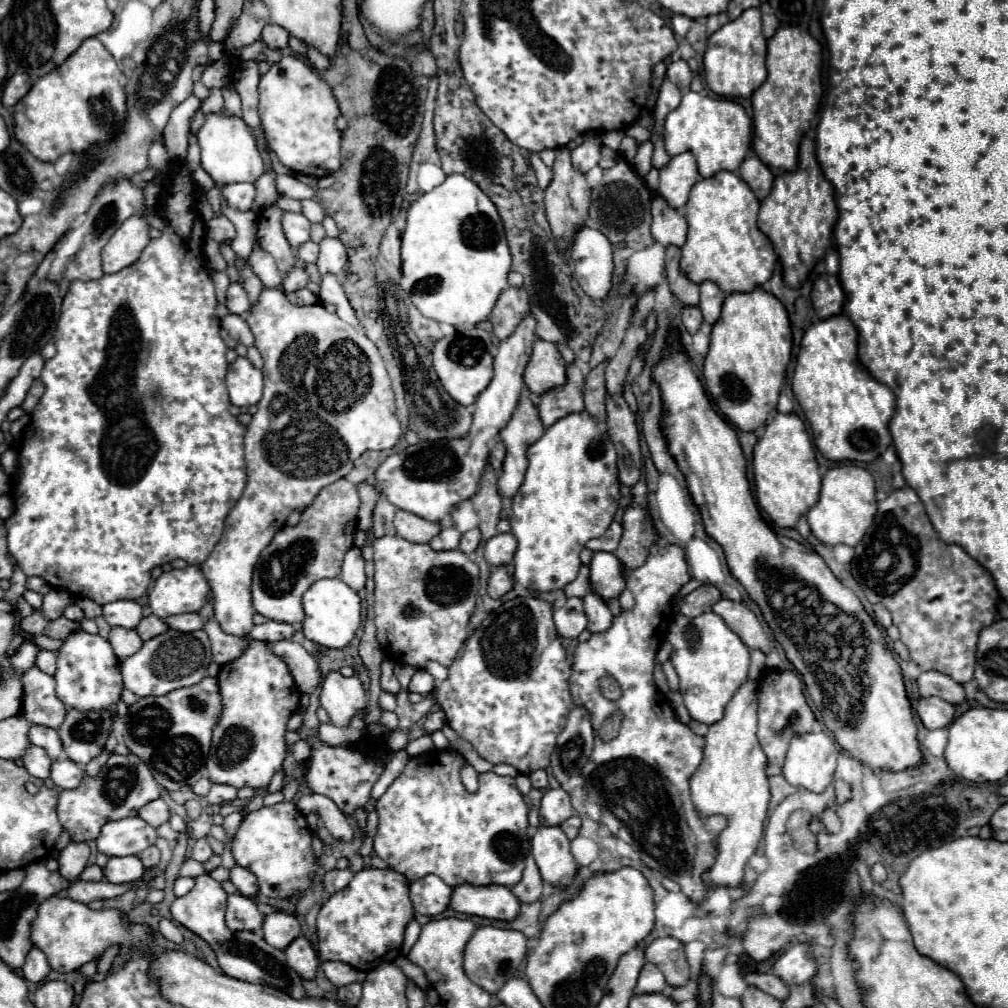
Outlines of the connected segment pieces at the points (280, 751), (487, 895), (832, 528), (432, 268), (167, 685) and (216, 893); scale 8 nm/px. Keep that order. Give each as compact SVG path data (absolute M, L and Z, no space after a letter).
M251 640L245 648L245 652L235 658L231 664L223 664L217 676L219 682L219 692L221 692L221 702L223 702L223 712L219 722L213 728L213 740L211 740L211 750L207 756L207 772L209 780L215 784L229 784L235 788L251 786L251 788L267 788L273 774L283 768L283 760L287 758L287 742L285 742L285 732L287 732L287 722L293 716L293 712L299 708L299 698L301 692L295 686L295 680L283 662L281 656L271 652L269 642L257 642Z
M461 884L453 888L449 906L455 912L469 916L481 916L489 920L515 920L521 904L507 886Z
M845 464L829 468L821 480L821 492L815 506L807 512L807 522L811 526L811 532L829 546L835 544L847 544L857 546L857 542L863 538L867 528L873 522L873 516L877 512L877 500L875 500L875 482L873 476L859 466Z
M451 174L433 190L421 194L407 208L407 226L401 244L403 278L401 288L407 292L417 310L437 322L445 324L479 324L489 320L491 310L503 290L509 288L507 274L511 270L511 252L507 246L501 216L495 204L481 188L463 174Z
M167 630L143 644L143 648L121 662L121 672L125 688L135 696L163 696L175 688L199 684L207 676L211 664L211 644L205 630L183 634L177 630Z
M201 874L195 878L193 890L171 904L171 914L173 920L187 926L195 934L199 934L205 942L209 942L209 946L217 954L221 970L227 976L253 984L267 984L289 992L293 998L303 998L305 996L303 980L295 972L291 972L291 968L285 962L283 950L269 946L255 932L231 932L225 926L225 906L227 906L227 892L223 890L223 886L217 880L213 880L209 874Z

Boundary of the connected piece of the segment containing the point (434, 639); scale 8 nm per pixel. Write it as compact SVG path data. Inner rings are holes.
M381 536L373 542L375 548L375 628L377 642L385 658L395 664L405 664L423 670L429 660L451 666L457 652L467 638L467 624L475 610L475 596L479 592L479 568L459 550L435 552L429 544L413 544L399 536Z

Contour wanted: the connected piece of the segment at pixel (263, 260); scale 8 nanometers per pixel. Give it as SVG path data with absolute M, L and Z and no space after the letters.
M255 246L255 250L251 252L249 262L251 262L253 272L259 276L265 288L277 288L283 282L283 274L279 272L273 256L263 252L259 246Z

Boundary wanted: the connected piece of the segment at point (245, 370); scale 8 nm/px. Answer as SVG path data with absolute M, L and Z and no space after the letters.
M237 358L227 370L227 390L233 406L253 406L263 394L263 372L257 370L247 358Z

